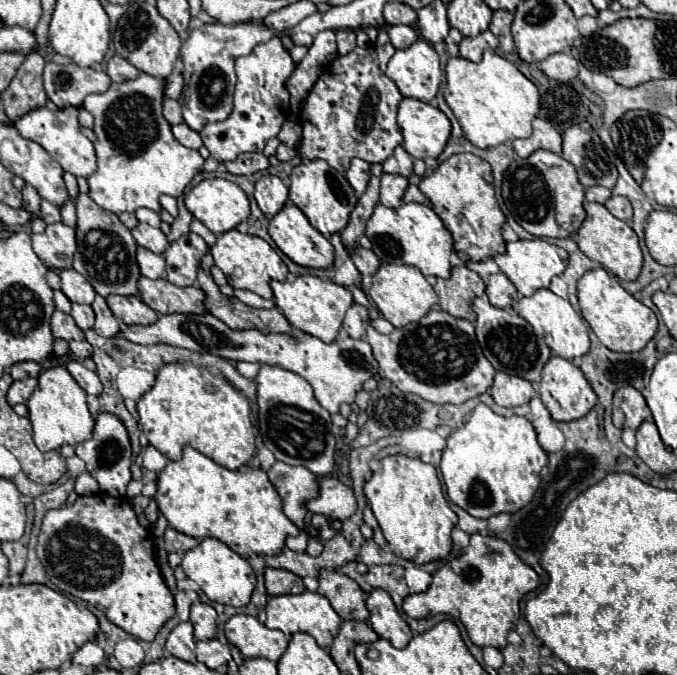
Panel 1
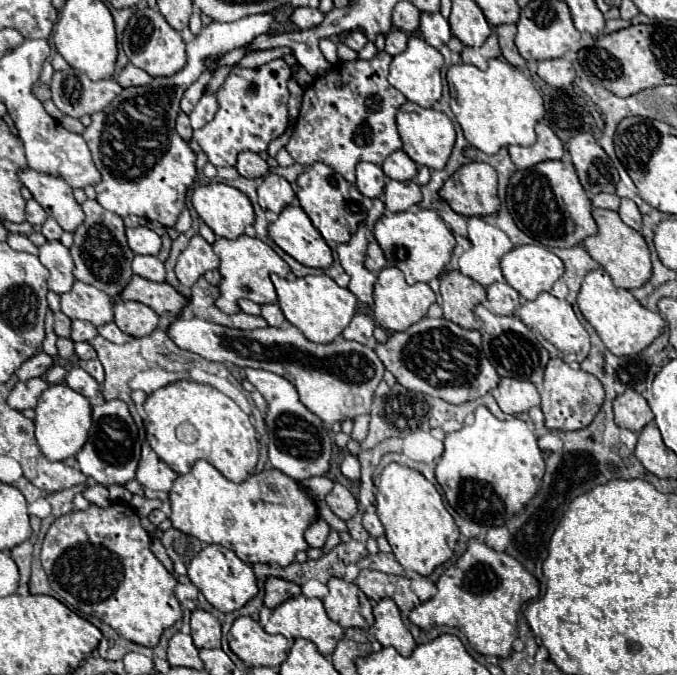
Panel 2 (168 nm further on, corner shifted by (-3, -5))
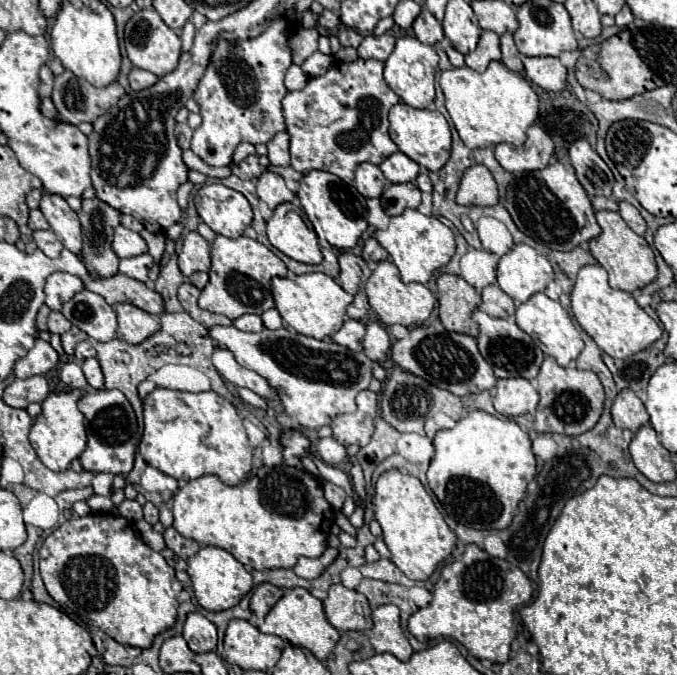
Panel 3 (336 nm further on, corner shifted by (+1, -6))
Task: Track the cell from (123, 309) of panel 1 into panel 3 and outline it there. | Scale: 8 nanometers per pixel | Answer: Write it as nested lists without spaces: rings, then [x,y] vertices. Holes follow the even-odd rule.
[[[116,304],[116,316],[118,316],[116,336],[128,344],[140,344],[160,330],[160,322],[152,314],[132,304]]]

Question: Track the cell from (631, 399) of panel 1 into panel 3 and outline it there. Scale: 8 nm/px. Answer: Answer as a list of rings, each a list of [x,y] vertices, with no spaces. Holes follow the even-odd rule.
[[[620,390],[612,404],[612,418],[618,428],[628,428],[636,432],[640,426],[648,424],[650,416],[646,416],[646,408],[642,400],[632,390]]]

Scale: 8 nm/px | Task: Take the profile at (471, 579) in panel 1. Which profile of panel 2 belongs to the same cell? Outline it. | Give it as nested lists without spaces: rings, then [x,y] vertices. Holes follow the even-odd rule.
[[[470,539],[468,545],[474,545],[474,549],[466,549],[466,553],[440,575],[436,583],[438,593],[414,607],[410,621],[422,629],[430,629],[432,625],[464,627],[460,631],[478,653],[508,657],[512,653],[512,641],[518,637],[516,621],[520,607],[540,593],[538,579],[514,557],[494,551],[480,539]]]

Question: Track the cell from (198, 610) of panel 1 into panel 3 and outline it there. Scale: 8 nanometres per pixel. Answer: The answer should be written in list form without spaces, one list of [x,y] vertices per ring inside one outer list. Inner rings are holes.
[[[200,612],[188,614],[184,622],[184,640],[192,652],[212,652],[216,650],[216,626],[204,618]]]

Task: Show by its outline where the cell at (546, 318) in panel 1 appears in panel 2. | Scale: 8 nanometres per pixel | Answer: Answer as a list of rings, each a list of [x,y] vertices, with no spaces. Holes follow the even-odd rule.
[[[540,293],[538,299],[526,301],[516,315],[530,327],[541,345],[548,351],[551,358],[564,359],[566,363],[582,363],[590,353],[590,335],[584,325],[578,321],[572,305],[566,299],[556,299],[550,293]]]

